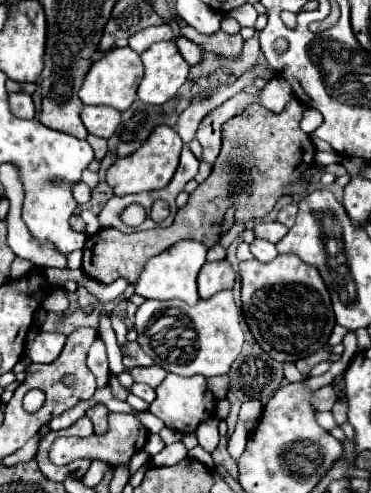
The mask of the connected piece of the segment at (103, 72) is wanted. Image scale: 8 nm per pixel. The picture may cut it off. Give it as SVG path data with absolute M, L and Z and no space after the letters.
M128 46L112 48L90 66L90 70L84 78L84 84L80 88L80 100L84 104L114 106L116 110L124 112L136 100L136 90L138 90L138 84L142 80L142 74L144 74L144 68L142 68L142 60L140 60L138 52L134 52Z

